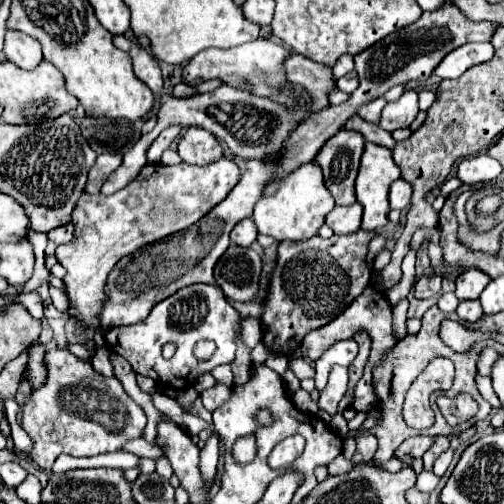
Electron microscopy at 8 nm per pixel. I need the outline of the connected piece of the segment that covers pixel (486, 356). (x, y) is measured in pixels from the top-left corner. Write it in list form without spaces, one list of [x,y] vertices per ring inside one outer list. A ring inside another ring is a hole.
[[[485,349],[479,357],[479,373],[483,377],[487,377],[491,373],[491,365],[493,365],[493,353],[491,353],[491,349]]]

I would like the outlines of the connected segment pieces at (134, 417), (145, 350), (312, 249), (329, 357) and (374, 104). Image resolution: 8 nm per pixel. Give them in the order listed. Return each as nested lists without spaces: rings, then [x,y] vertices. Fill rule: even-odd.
[[[65,349],[47,351],[45,365],[45,383],[33,389],[21,407],[21,427],[33,439],[33,447],[27,455],[39,469],[51,471],[53,461],[61,453],[75,457],[111,453],[125,441],[141,437],[147,417],[115,377],[107,379],[99,375],[89,361],[83,361]]]
[[[189,285],[179,289],[151,309],[149,317],[125,327],[115,327],[107,331],[105,339],[111,345],[111,351],[125,357],[133,371],[139,375],[147,375],[155,381],[167,385],[193,385],[197,377],[213,371],[217,365],[231,363],[235,357],[235,341],[241,331],[241,315],[229,305],[223,291],[215,285]],[[199,339],[211,339],[217,343],[217,353],[209,361],[197,361],[193,355],[193,347]],[[165,343],[175,345],[175,355],[171,359],[161,357],[161,347]]]
[[[359,229],[351,235],[333,235],[331,239],[313,237],[307,241],[283,241],[277,247],[277,263],[269,277],[269,293],[263,301],[261,329],[263,345],[275,355],[285,355],[289,341],[303,337],[333,321],[351,301],[363,293],[371,281],[367,265],[367,245],[373,231]]]
[[[347,339],[347,341],[337,341],[331,345],[317,361],[315,361],[315,387],[321,391],[327,385],[327,377],[333,365],[343,365],[349,367],[357,355],[357,341]]]
[[[377,97],[375,101],[369,101],[369,105],[365,107],[359,107],[359,115],[365,119],[365,121],[371,121],[371,123],[379,123],[379,117],[381,117],[381,109],[385,107],[385,99],[383,97]]]

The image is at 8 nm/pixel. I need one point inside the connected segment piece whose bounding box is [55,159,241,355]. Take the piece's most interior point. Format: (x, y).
(162, 200)

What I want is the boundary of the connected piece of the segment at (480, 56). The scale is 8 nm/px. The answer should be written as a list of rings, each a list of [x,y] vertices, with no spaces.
[[[467,43],[455,53],[449,53],[435,69],[435,75],[441,79],[457,79],[461,77],[467,69],[485,63],[493,57],[495,49],[491,43]]]

